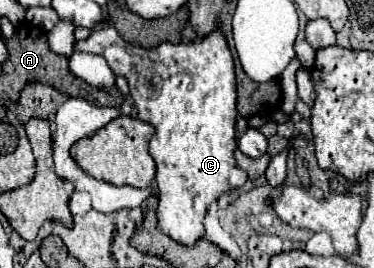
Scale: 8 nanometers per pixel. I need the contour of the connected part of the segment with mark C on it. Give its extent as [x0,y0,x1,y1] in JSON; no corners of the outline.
[73,25,247,245]

